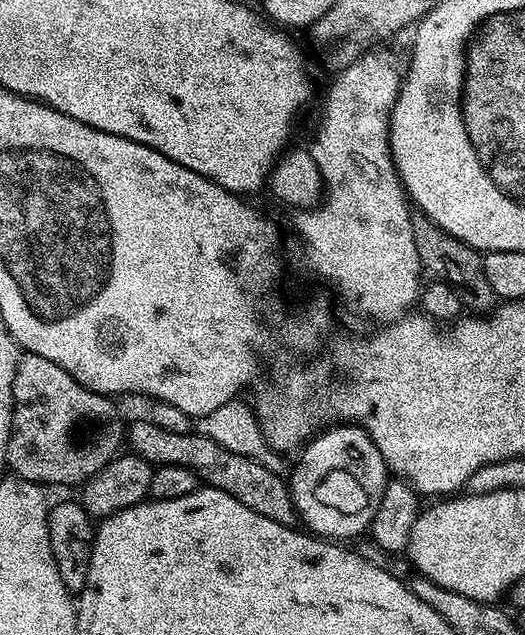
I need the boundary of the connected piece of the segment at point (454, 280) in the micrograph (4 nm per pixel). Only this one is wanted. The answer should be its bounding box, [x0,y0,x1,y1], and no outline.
[412,214,498,314]

